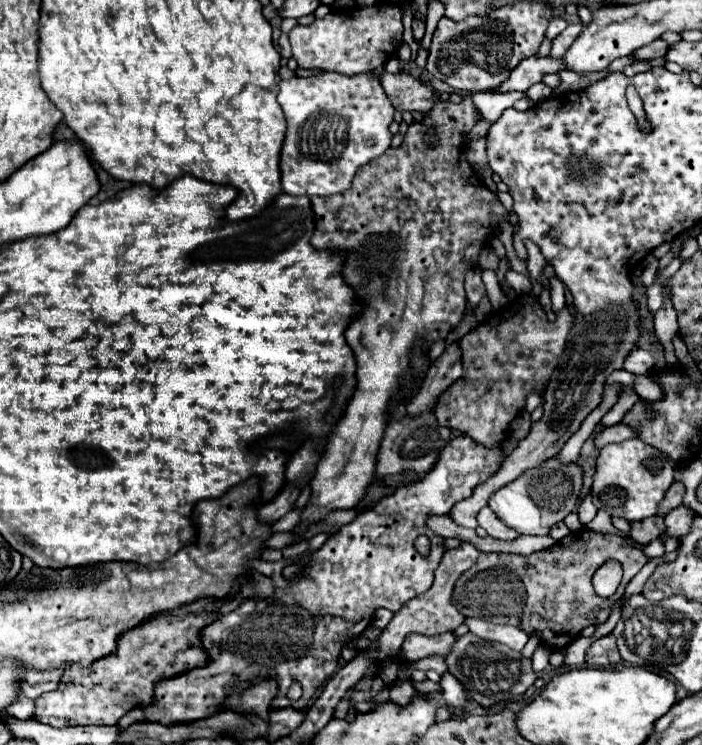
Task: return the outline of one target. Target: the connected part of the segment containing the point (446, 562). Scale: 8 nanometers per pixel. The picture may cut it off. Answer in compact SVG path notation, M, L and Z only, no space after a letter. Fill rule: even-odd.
M462 542L458 548L450 548L444 552L440 566L436 570L436 578L430 590L426 590L422 596L416 596L414 600L408 600L390 620L390 624L382 630L380 634L380 644L378 644L378 662L382 662L386 656L392 656L396 660L400 660L400 648L402 642L406 638L406 634L410 632L418 632L418 634L426 634L426 636L434 636L434 634L442 634L442 632L454 632L462 622L464 616L456 610L456 606L452 604L452 594L454 594L454 586L458 582L458 576L462 576L462 572L466 572L468 568L472 568L478 562L478 556L482 552L472 546L470 542Z

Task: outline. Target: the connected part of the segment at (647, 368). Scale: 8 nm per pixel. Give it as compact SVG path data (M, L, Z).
M634 348L624 360L624 370L636 372L636 374L650 374L654 370L654 358L644 348Z

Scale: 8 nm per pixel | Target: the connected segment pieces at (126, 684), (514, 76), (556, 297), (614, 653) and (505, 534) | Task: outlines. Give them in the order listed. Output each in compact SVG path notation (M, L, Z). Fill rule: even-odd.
M156 616L136 628L126 630L116 640L116 650L94 662L94 668L68 668L54 692L36 700L34 718L54 728L76 724L114 726L128 710L152 700L152 688L160 678L168 678L206 664L200 630L214 622L212 616Z
M530 56L526 60L522 60L518 64L518 68L514 68L514 72L510 72L510 78L506 82L502 82L498 88L494 88L492 92L526 92L532 84L542 82L542 76L548 72L560 72L564 70L564 62L562 60L554 60L550 56L546 58L538 58L538 56Z
M558 276L550 278L550 288L552 288L552 308L556 310L564 308L564 284L560 282Z
M608 634L594 641L587 650L585 662L594 668L606 668L610 664L618 664L620 652L615 636Z
M488 506L482 508L482 512L478 514L478 524L492 538L498 538L498 540L514 540L514 538L518 538L518 532L512 532L510 528L506 528L506 524L502 524L502 520L498 520L498 516L494 516L494 512L490 512Z

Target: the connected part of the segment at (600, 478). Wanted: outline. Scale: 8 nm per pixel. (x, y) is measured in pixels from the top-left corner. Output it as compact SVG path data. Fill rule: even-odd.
M632 438L618 444L608 444L598 454L592 500L598 510L608 512L610 516L626 518L628 522L636 522L658 514L658 506L672 482L674 462L670 462L660 450L644 444L640 438Z

